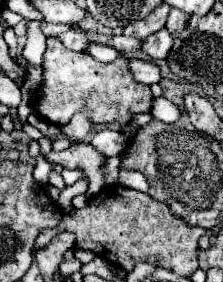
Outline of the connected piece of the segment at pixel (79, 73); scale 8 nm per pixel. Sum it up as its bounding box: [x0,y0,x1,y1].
[35,38,153,126]

